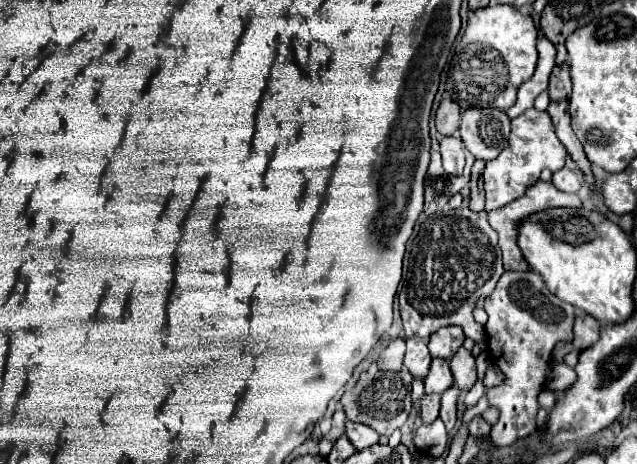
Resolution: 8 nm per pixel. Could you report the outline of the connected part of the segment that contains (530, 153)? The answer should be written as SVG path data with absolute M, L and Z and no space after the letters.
M532 107L526 113L522 113L520 117L512 119L510 125L512 125L512 133L510 133L508 147L496 159L486 161L486 171L484 171L486 213L492 209L500 209L500 207L512 203L514 199L522 197L524 191L532 183L536 183L542 169L550 169L550 171L562 169L566 155L568 155L564 145L558 141L552 119L546 111L538 111Z

